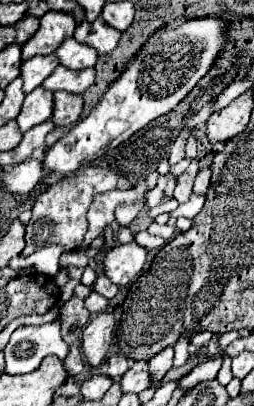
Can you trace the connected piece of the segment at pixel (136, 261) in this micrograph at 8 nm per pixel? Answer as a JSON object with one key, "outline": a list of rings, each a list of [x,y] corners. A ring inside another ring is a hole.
{"outline":[[[132,241],[126,245],[116,245],[106,255],[104,271],[112,283],[124,287],[142,271],[144,263],[146,263],[146,249],[140,247],[136,241]]]}

